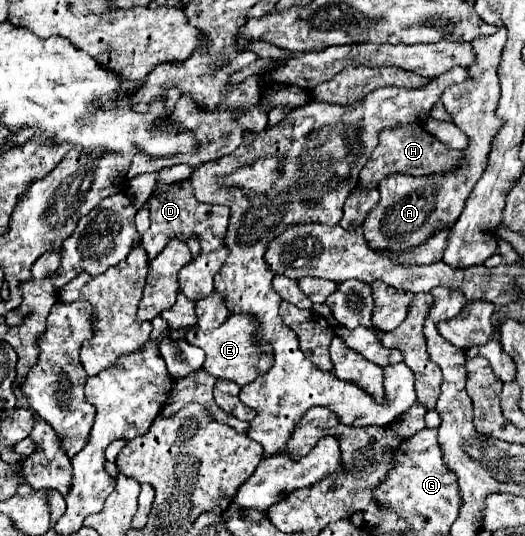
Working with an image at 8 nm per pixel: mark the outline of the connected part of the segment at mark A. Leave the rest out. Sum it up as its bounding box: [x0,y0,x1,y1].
[364,28,506,254]

